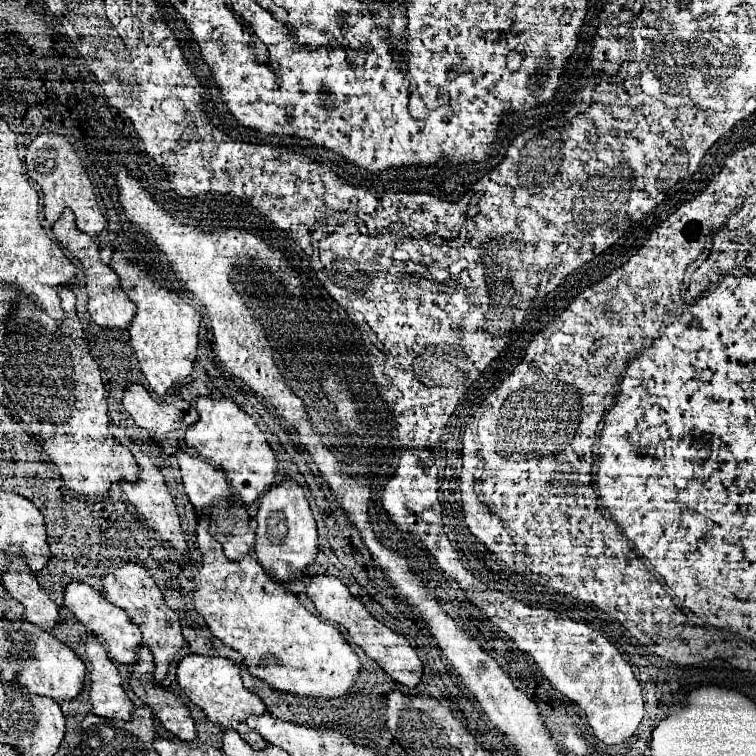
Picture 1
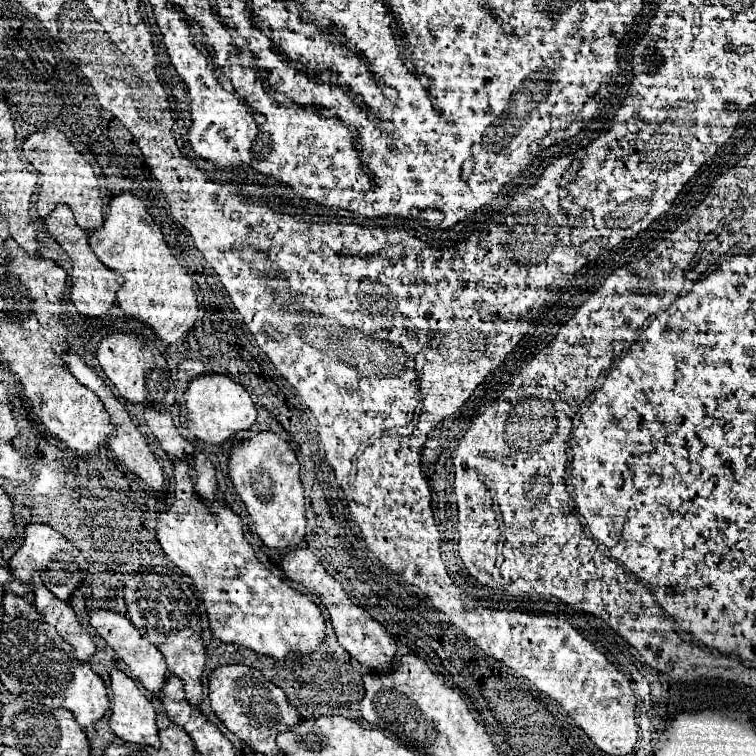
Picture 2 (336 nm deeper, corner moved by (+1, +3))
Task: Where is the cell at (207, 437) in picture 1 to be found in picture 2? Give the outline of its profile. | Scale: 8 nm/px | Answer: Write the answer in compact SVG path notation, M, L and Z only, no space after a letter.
M209 374L195 378L187 392L185 392L185 404L187 404L187 420L189 430L209 444L221 444L219 434L225 434L227 440L239 432L251 430L251 426L257 420L257 408L249 396L249 392L235 380L223 374Z

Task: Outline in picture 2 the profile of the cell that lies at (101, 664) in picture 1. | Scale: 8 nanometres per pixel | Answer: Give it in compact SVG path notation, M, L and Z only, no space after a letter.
M117 666L111 676L111 718L109 726L113 734L125 742L157 746L155 710L151 702L141 694L133 678L121 672Z

